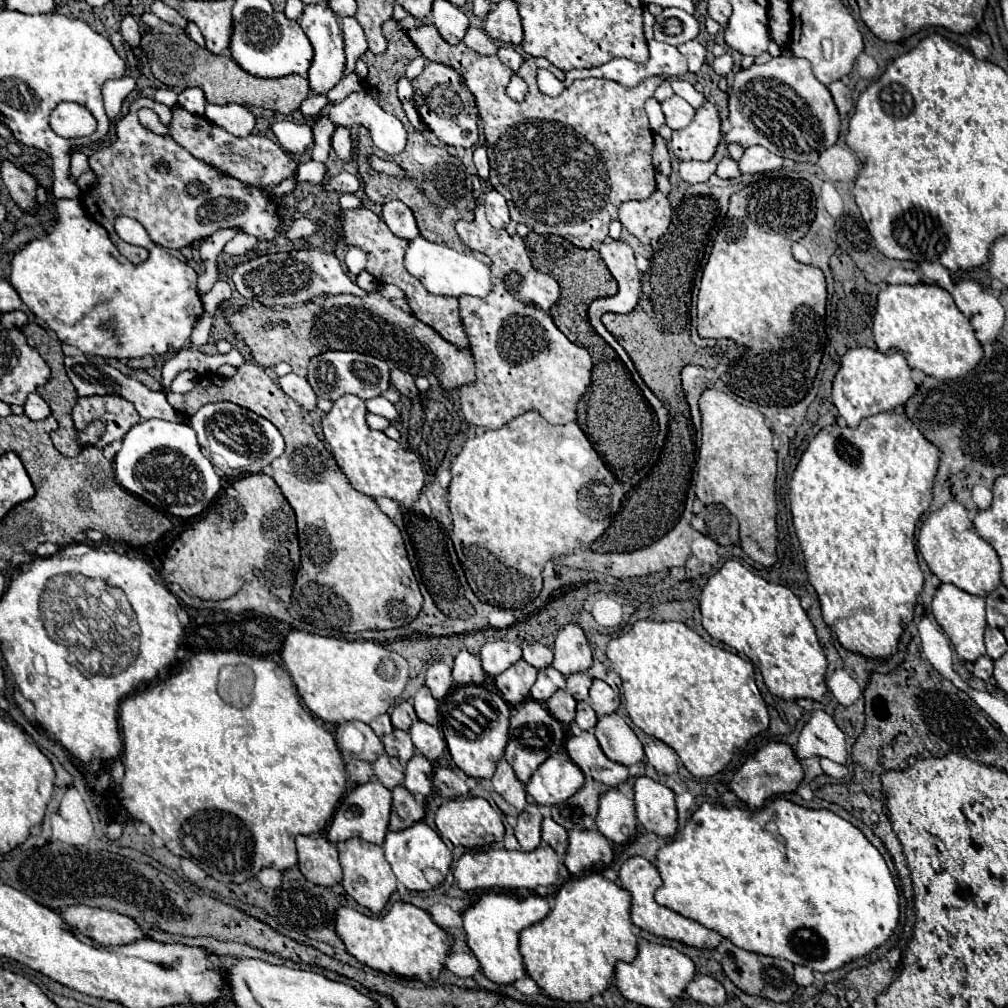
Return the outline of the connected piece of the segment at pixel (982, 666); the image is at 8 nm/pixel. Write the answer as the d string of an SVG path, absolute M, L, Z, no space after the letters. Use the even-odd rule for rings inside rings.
M978 657L976 659L976 663L974 663L974 675L976 677L980 677L980 679L984 679L984 681L988 681L990 677L992 677L992 667L994 667L994 661L990 659L990 657Z

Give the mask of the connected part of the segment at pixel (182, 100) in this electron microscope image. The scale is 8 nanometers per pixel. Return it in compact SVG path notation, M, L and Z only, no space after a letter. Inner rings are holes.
M198 87L184 89L184 91L178 95L178 105L180 105L182 109L186 109L188 113L204 115L204 107L206 107L204 91L202 91L202 89L198 89Z

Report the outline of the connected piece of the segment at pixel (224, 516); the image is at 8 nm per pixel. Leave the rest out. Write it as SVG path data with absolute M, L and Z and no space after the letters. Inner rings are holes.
M256 473L236 479L212 501L204 517L188 525L168 549L160 574L166 584L177 583L184 593L206 601L228 599L252 579L274 585L276 597L290 601L298 567L296 515L274 479Z

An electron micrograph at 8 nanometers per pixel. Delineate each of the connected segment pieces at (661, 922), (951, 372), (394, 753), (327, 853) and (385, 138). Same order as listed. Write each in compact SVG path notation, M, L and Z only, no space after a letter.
M630 857L622 865L622 869L620 869L620 885L632 893L632 923L638 925L640 929L644 929L644 931L648 931L652 935L658 935L658 937L680 941L680 943L690 945L690 947L698 947L698 949L716 949L720 945L722 935L718 931L708 929L708 927L700 925L698 921L686 919L682 915L678 915L676 911L672 911L668 907L662 907L662 905L658 905L654 901L654 893L662 885L662 877L660 877L658 869L650 861L646 861L644 857Z
M888 283L888 285L884 285L876 299L876 313L874 313L872 323L874 323L872 329L874 329L874 341L878 345L878 351L890 353L894 347L896 351L902 351L906 355L906 361L912 369L920 369L922 373L932 375L942 381L966 375L970 369L976 367L976 363L982 357L982 347L974 335L970 321L960 313L952 295L938 285L924 285L924 283L916 283L916 285L890 285Z
M393 731L383 737L382 742L386 753L390 757L396 757L398 761L404 761L408 763L410 757L414 755L414 745L412 745L412 739L406 731Z
M298 835L298 869L316 885L332 887L342 881L342 867L338 863L336 845L322 835Z
M366 91L350 93L338 105L326 105L322 115L328 115L336 125L364 125L370 129L374 145L388 155L398 155L406 145L404 125L386 113Z

